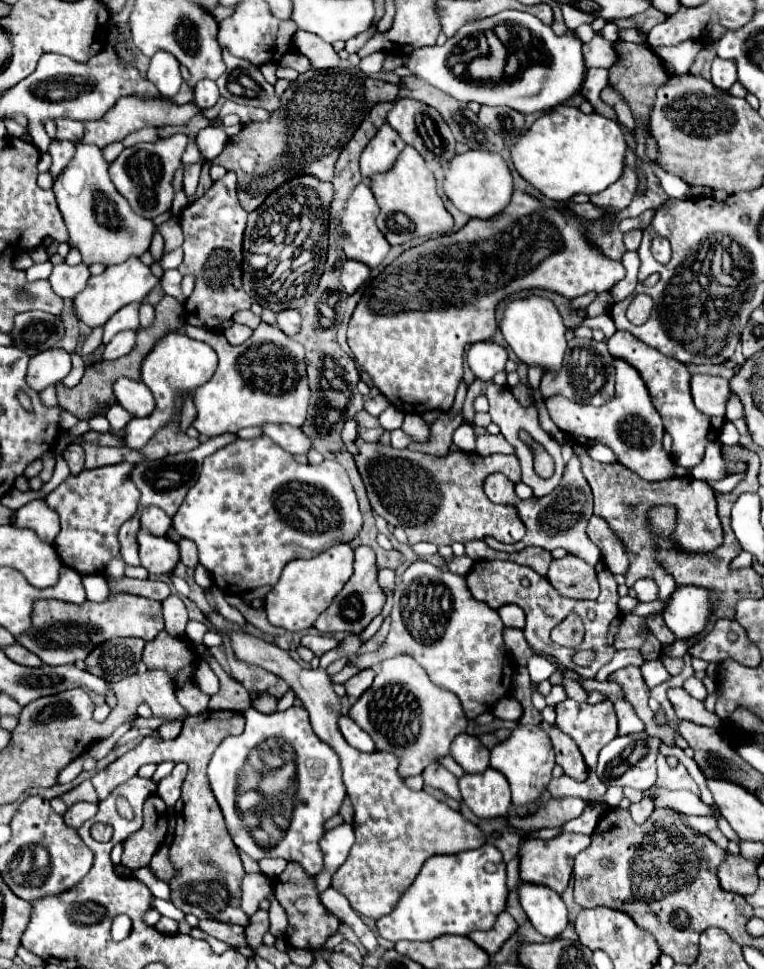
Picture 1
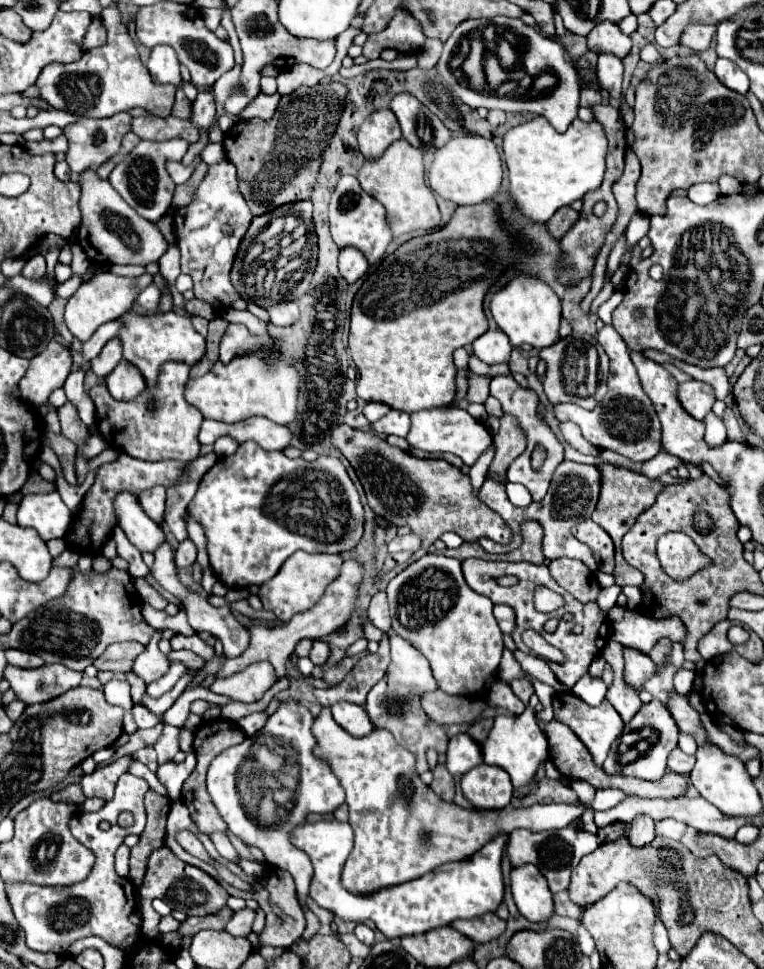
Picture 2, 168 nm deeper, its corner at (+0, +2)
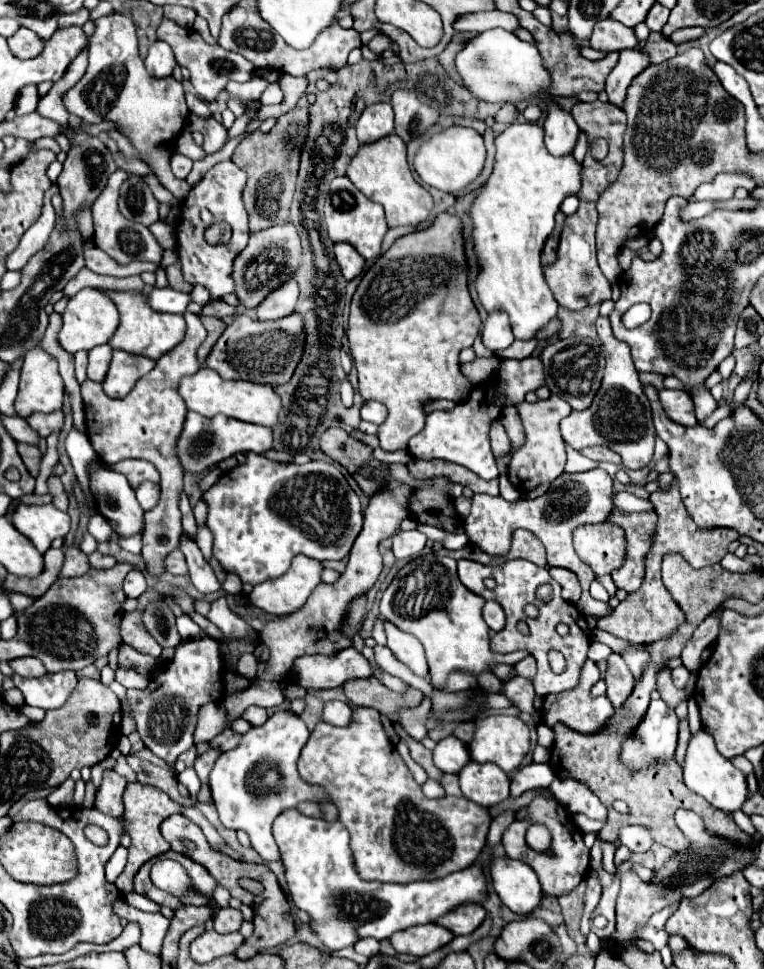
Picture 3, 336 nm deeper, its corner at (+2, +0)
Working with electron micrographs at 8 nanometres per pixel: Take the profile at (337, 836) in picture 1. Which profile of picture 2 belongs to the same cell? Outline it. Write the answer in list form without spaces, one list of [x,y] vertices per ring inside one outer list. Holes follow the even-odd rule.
[[[318,821],[318,823],[302,823],[296,825],[290,833],[290,841],[294,847],[304,851],[314,867],[310,897],[324,909],[328,909],[334,917],[350,923],[372,921],[384,937],[406,937],[418,935],[436,927],[450,925],[456,919],[474,919],[484,913],[496,911],[502,903],[504,881],[500,869],[500,857],[508,835],[500,833],[492,837],[476,855],[458,863],[444,863],[432,873],[426,873],[414,881],[406,881],[402,885],[392,885],[390,889],[378,889],[366,897],[350,893],[342,885],[342,867],[348,859],[348,849],[352,849],[354,833],[348,823],[340,821]]]

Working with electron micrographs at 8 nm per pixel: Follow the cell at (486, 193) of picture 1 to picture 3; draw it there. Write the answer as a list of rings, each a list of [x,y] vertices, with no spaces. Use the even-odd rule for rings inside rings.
[[[452,125],[450,129],[434,135],[428,143],[420,147],[414,159],[414,169],[426,185],[456,195],[480,177],[484,161],[486,161],[486,147],[482,135],[470,127]]]

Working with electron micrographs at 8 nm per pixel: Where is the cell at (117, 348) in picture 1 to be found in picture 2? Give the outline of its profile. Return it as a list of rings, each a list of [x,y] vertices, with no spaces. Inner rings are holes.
[[[110,339],[100,351],[100,355],[90,361],[90,371],[98,377],[106,377],[118,365],[120,359],[122,359],[122,343],[120,339]]]

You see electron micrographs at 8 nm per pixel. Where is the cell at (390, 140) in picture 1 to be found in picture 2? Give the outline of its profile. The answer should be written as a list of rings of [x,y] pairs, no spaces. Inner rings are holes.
[[[376,109],[360,125],[358,145],[366,159],[376,159],[386,151],[386,147],[392,141],[400,137],[402,137],[402,131],[392,109]]]

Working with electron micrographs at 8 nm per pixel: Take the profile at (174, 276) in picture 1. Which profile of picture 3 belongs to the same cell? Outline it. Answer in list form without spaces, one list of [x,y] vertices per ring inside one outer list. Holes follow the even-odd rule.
[[[199,284],[194,285],[194,288],[191,291],[190,296],[192,301],[203,306],[209,303],[211,300],[209,291]]]

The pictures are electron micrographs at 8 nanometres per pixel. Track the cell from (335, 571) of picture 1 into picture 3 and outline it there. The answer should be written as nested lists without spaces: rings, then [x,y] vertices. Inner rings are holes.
[[[298,555],[282,577],[256,585],[250,593],[250,603],[276,617],[292,615],[306,603],[316,585],[322,583],[322,571],[320,561]]]

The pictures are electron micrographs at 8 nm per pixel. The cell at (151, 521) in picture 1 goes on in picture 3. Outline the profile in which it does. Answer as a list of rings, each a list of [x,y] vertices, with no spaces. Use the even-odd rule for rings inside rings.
[[[144,481],[140,485],[140,489],[136,491],[136,499],[138,499],[138,503],[142,505],[144,511],[154,509],[154,505],[158,505],[158,501],[160,501],[160,485]]]

